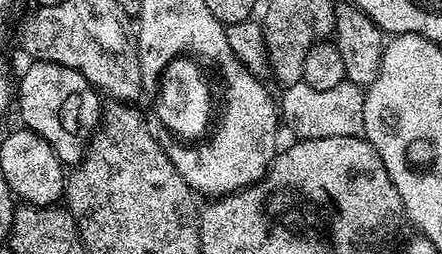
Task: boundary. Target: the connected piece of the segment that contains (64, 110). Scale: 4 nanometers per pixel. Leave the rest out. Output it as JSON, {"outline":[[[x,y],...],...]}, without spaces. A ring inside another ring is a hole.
{"outline":[[[38,60],[30,64],[32,66],[17,78],[17,110],[19,106],[22,125],[45,139],[65,164],[79,162],[99,125],[100,95],[91,82],[73,68]]]}

